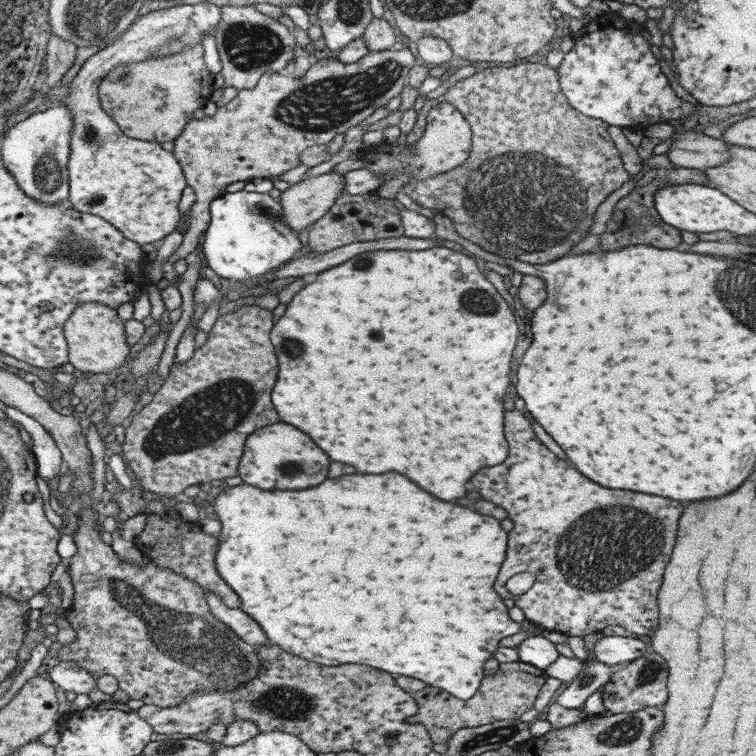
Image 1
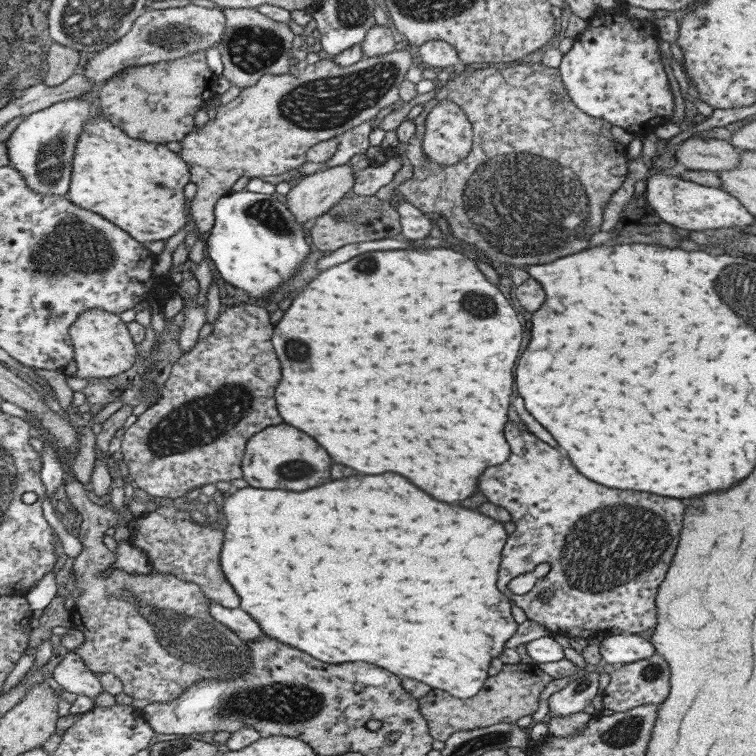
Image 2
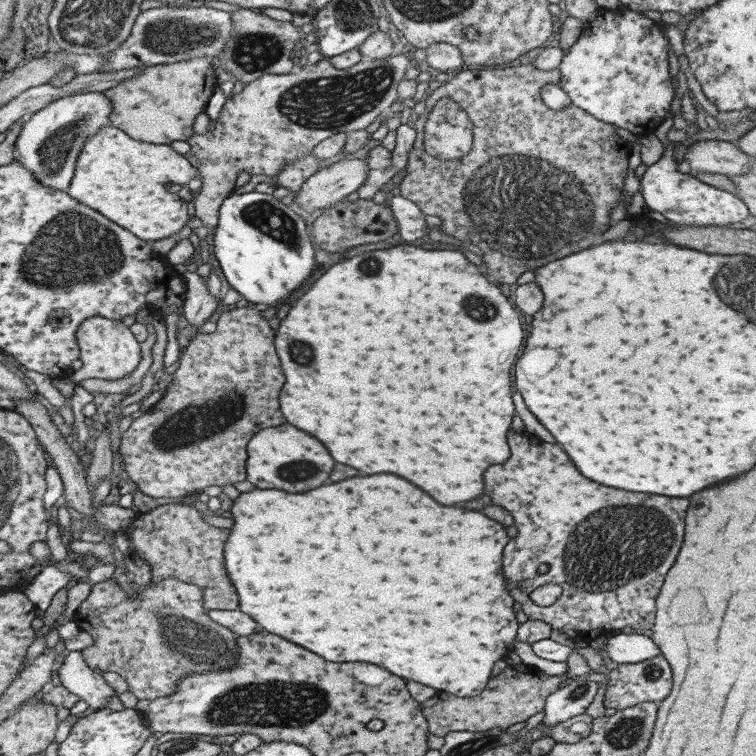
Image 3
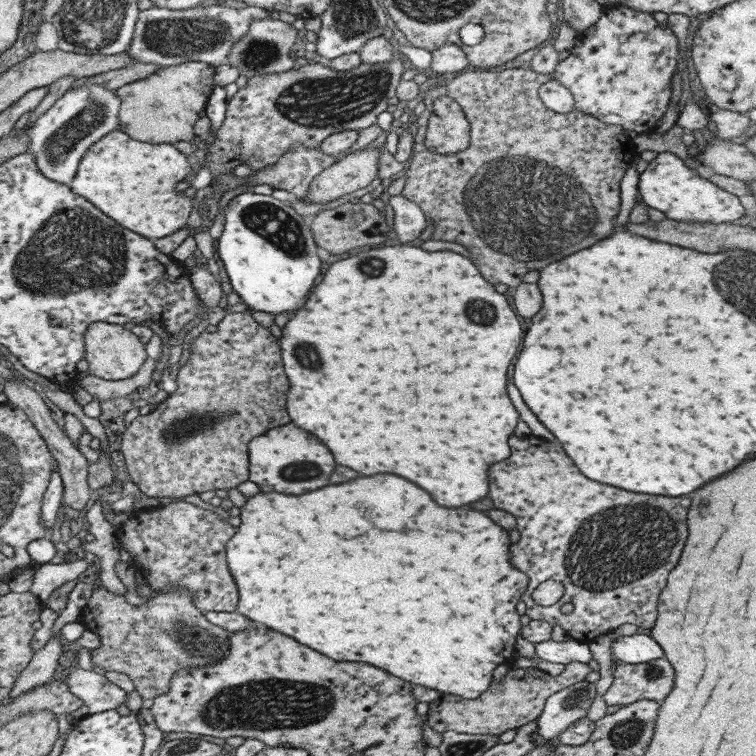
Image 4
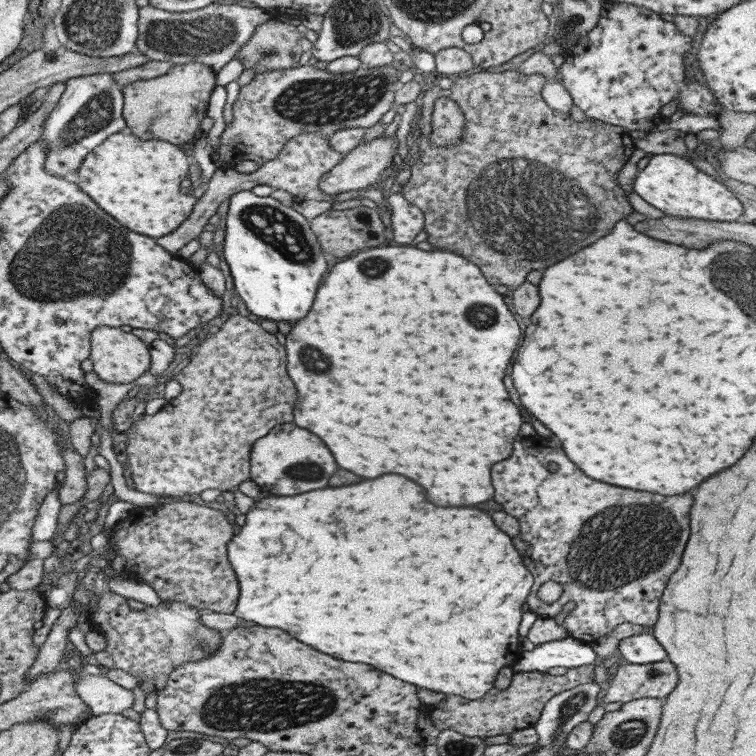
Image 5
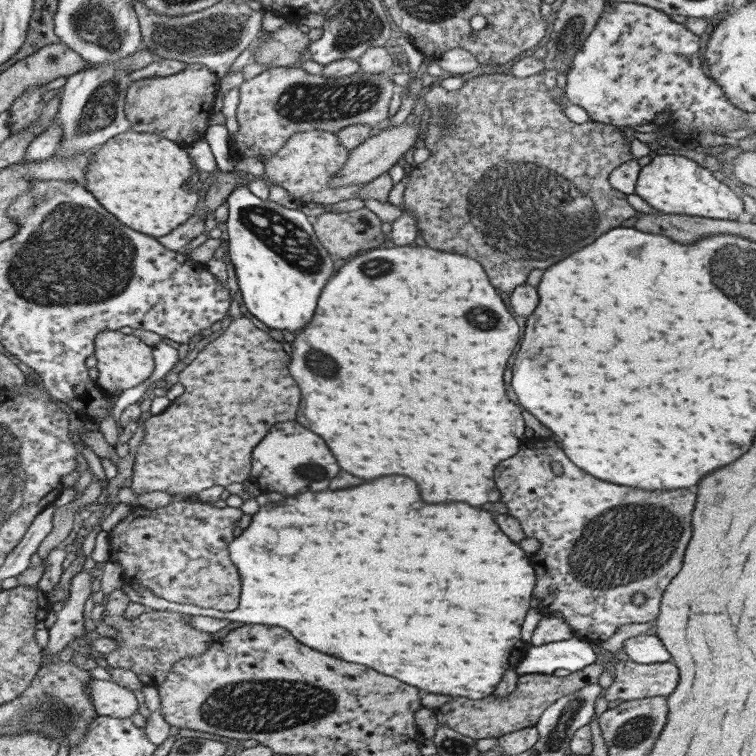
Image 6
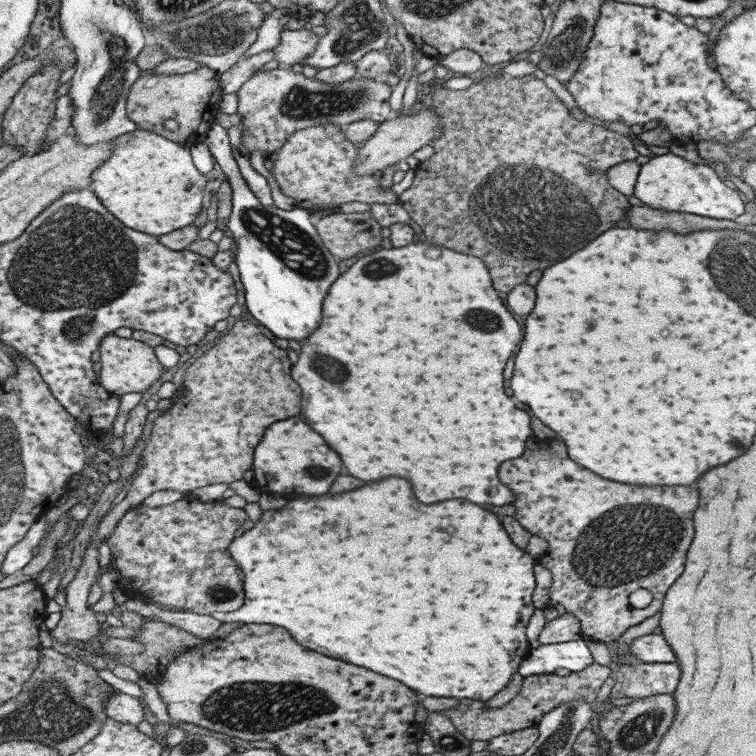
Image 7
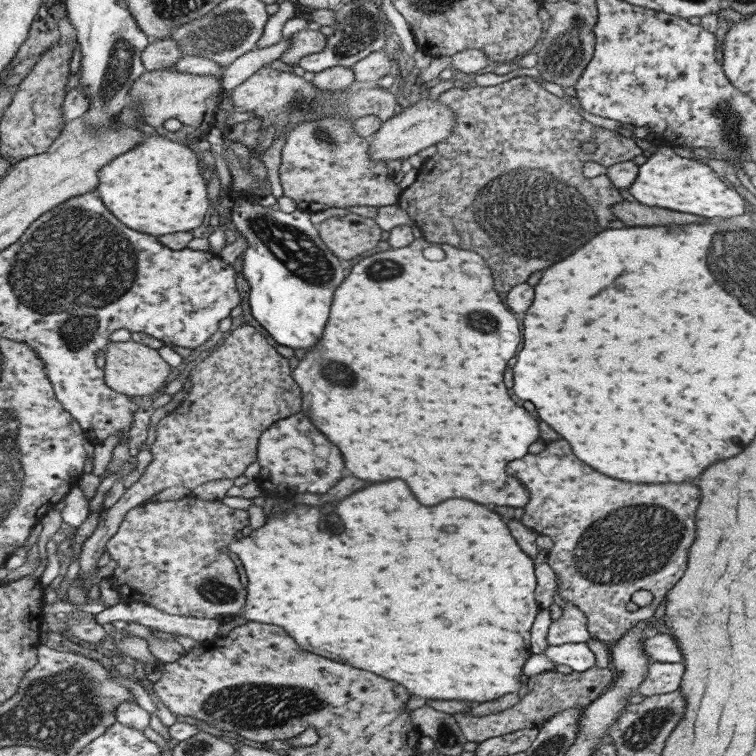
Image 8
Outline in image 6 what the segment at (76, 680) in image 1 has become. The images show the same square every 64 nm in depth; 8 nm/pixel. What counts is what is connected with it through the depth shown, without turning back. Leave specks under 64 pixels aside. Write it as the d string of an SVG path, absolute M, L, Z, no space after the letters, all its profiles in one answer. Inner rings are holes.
M91 680L85 686L85 693L91 697L91 704L98 716L129 720L137 708L137 700L131 691L105 680Z

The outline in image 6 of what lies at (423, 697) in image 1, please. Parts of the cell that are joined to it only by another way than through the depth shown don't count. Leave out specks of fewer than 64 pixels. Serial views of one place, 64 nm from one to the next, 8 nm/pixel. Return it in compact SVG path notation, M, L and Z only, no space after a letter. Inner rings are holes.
M595 663L575 670L567 676L552 676L547 674L523 674L517 678L515 690L505 698L485 696L481 700L453 698L434 710L437 725L445 725L455 733L479 740L479 738L499 738L502 735L527 727L534 727L540 714L557 697L567 696L589 684L597 684L599 675L604 669Z

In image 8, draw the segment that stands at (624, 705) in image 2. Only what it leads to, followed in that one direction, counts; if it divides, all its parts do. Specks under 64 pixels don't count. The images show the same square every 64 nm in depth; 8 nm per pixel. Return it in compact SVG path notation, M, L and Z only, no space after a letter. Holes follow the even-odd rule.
M653 662L647 668L647 674L641 686L637 686L636 694L649 697L663 695L679 689L685 666L682 663Z

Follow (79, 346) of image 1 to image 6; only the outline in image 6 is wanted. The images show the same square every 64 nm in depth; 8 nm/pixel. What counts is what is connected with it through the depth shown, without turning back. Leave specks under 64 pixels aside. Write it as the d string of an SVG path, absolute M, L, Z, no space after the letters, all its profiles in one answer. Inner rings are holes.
M118 330L98 332L94 336L95 368L97 371L98 386L109 392L122 392L126 388L133 388L149 378L153 372L152 347L147 346L142 340L130 334L123 334Z

